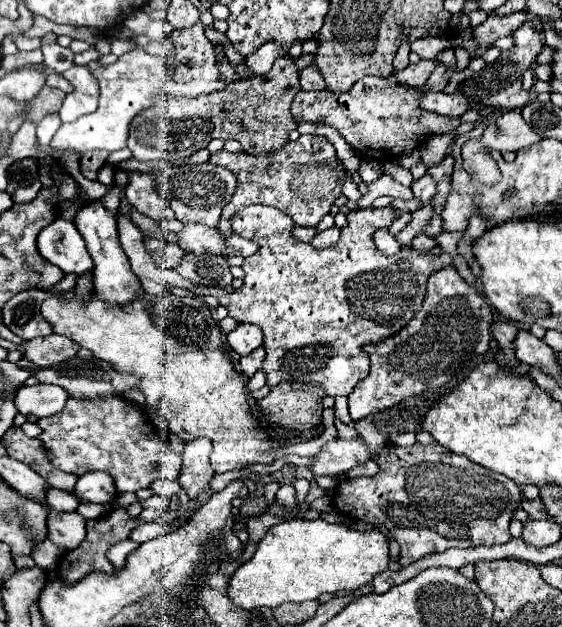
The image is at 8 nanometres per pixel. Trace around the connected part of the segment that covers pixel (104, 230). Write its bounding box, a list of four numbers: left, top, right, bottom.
[74,201,144,307]

